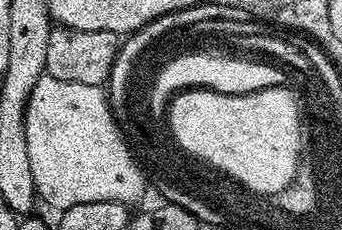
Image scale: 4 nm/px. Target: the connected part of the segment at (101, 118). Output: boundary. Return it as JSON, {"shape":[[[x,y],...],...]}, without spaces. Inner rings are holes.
{"shape":[[[45,75],[30,95],[25,117],[31,173],[37,186],[37,195],[43,202],[50,203],[56,209],[64,209],[83,201],[115,201],[134,205],[144,197],[146,176],[130,144],[121,140],[122,132],[113,116],[108,94],[102,88],[75,85],[71,81],[59,81]]]}

